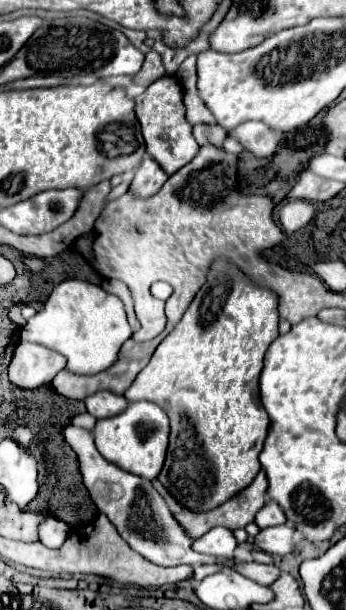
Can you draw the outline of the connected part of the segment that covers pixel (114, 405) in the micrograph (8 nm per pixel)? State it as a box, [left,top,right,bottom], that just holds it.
[86,390,128,418]

